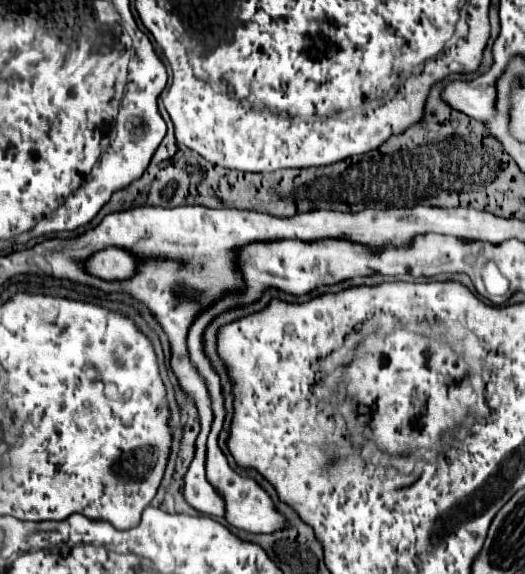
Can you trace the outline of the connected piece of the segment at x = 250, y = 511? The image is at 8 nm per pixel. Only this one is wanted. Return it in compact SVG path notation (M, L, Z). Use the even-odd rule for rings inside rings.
M216 401L212 411L214 411L214 421L212 421L212 429L208 433L208 441L206 441L206 477L208 477L210 485L220 493L220 497L224 497L226 521L238 529L248 531L248 533L272 533L276 529L282 529L286 525L284 517L274 509L274 503L268 497L268 493L254 479L240 477L230 469L226 457L222 455L222 451L218 447L218 433L220 433L222 421L224 421L224 409Z

